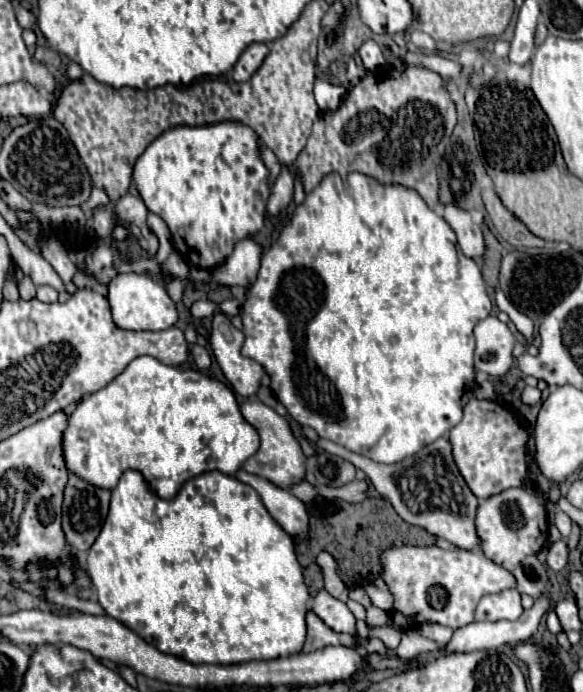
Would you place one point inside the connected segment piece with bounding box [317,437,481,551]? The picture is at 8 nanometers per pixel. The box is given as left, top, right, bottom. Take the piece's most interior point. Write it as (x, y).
(426, 489)

